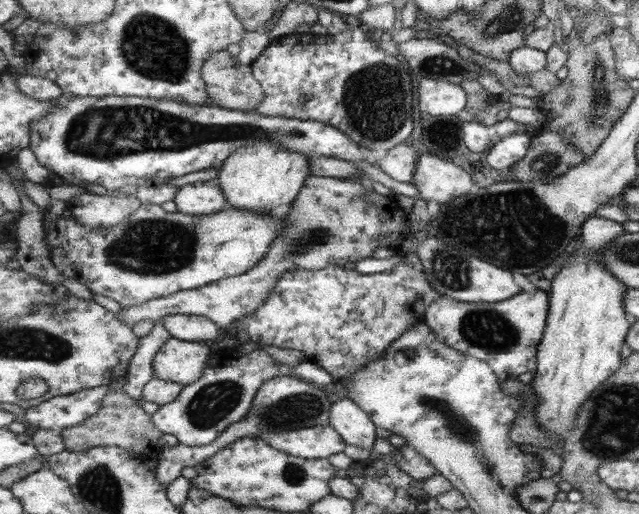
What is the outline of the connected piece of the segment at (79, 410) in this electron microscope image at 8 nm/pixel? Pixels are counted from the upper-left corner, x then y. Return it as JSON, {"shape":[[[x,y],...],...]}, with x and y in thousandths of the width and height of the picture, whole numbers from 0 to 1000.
{"shape":[[[163,749],[147,757],[128,757],[110,768],[92,768],[59,788],[47,790],[39,798],[36,823],[89,839],[121,829],[135,821],[160,794],[163,774],[172,759],[175,759],[172,749]]]}

